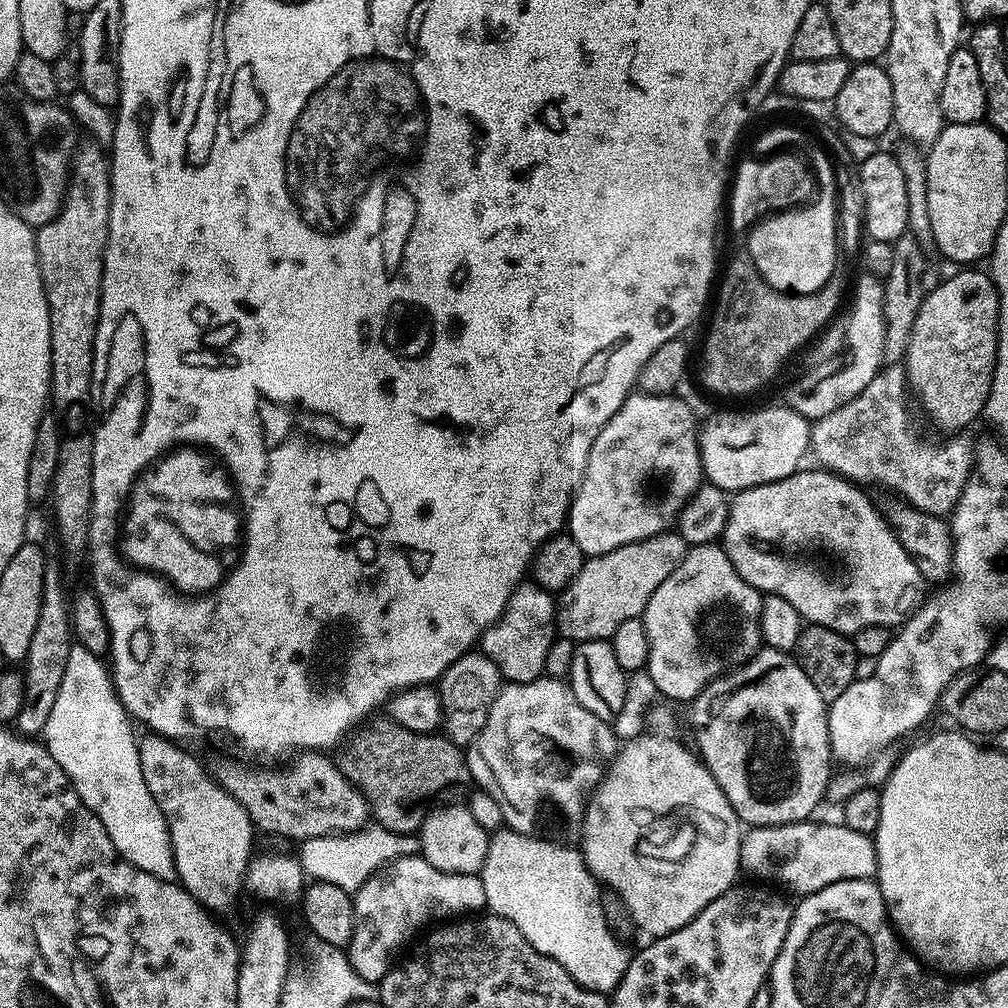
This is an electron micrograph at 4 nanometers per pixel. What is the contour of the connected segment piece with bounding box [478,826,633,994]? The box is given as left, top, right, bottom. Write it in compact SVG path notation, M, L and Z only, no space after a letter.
M504 826L491 833L484 865L478 873L486 890L486 908L491 915L501 916L518 926L526 938L543 956L554 958L583 988L611 994L622 982L632 960L627 943L621 942L610 930L606 914L602 914L601 885L586 866L583 855L575 847L539 840Z

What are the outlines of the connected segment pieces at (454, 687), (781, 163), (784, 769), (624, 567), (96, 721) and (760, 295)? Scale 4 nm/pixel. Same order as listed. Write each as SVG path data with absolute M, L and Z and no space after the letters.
M473 650L455 660L438 681L440 704L444 707L443 735L461 746L471 745L472 739L486 726L490 706L500 693L502 677L494 661L479 650Z
M776 152L772 155L746 160L736 170L732 185L728 190L726 218L738 232L751 229L752 225L773 212L787 211L789 207L799 207L807 203L815 193L815 176L806 160L787 152Z
M767 646L761 647L748 663L741 664L739 668L733 668L708 683L690 702L690 708L692 708L692 728L696 731L695 751L710 770L712 777L718 782L718 786L722 786L722 794L726 794L730 806L736 811L736 817L745 825L761 828L779 824L796 824L799 820L809 819L813 815L811 812L822 804L824 791L827 790L828 782L834 775L834 761L828 733L828 704L822 698L822 694L814 690L814 682L806 678L800 663L789 653L779 652Z
M679 531L659 532L636 544L627 544L601 556L589 556L582 570L559 593L556 606L556 630L573 642L581 640L611 641L614 630L622 622L639 620L650 602L650 594L674 574L678 562L687 554L690 545Z
M73 643L70 658L66 658L62 686L58 686L58 699L54 702L54 710L50 710L50 718L46 718L42 743L50 750L50 758L66 770L66 778L70 778L78 798L82 798L84 805L100 819L102 826L106 826L106 834L110 834L110 842L114 842L116 853L126 862L138 866L138 870L154 874L154 878L175 881L177 877L167 818L151 797L142 778L138 736L132 733L132 728L133 721L116 696L109 665L101 657L90 654L86 646Z
M741 258L730 261L728 269L725 272L723 269L718 291L714 296L714 307L711 309L712 321L709 322L708 333L704 336L704 357L700 360L701 382L720 396L748 396L751 392L766 387L783 370L784 363L799 348L806 347L835 318L843 300L845 303L846 288L844 292L844 280L840 274L833 274L826 286L816 292L798 296L791 292L780 292L766 283L762 274L758 274L752 260Z

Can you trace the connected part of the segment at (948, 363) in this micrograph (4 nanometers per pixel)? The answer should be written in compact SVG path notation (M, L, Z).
M968 266L956 270L953 276L945 275L937 288L927 289L918 310L918 318L914 318L914 330L910 330L910 342L902 357L902 367L908 375L908 387L915 403L924 407L925 414L944 434L961 433L967 424L981 419L996 369L1000 299L991 275L987 271L979 272L978 269L976 266Z

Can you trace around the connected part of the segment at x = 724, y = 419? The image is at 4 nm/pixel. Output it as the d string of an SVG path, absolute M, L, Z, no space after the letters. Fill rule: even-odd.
M756 408L753 412L720 412L698 428L700 437L700 461L704 467L707 483L713 484L727 494L735 494L762 486L770 482L778 482L790 474L801 471L804 455L807 457L812 442L812 424L802 414L792 408Z

